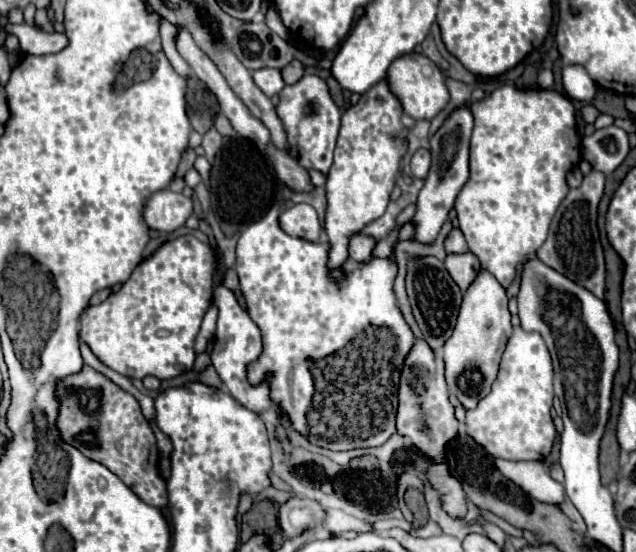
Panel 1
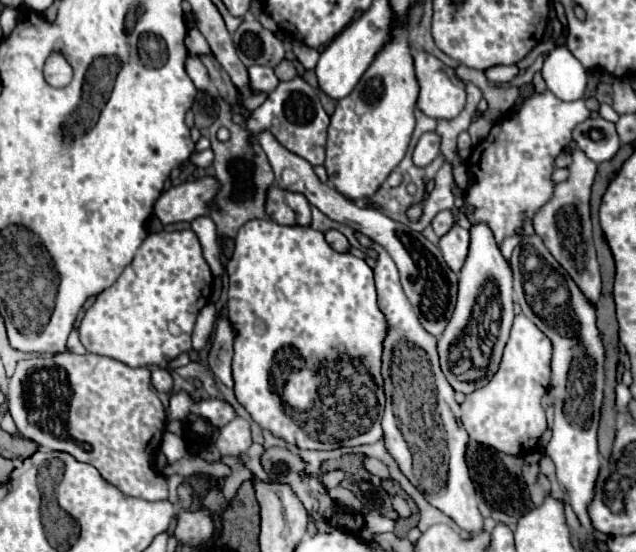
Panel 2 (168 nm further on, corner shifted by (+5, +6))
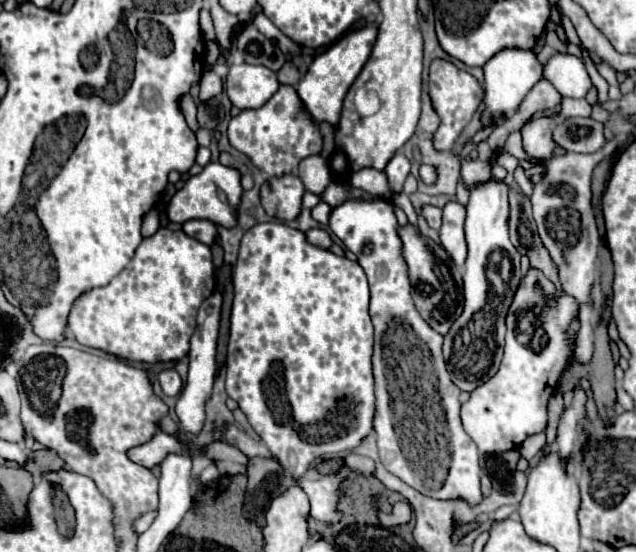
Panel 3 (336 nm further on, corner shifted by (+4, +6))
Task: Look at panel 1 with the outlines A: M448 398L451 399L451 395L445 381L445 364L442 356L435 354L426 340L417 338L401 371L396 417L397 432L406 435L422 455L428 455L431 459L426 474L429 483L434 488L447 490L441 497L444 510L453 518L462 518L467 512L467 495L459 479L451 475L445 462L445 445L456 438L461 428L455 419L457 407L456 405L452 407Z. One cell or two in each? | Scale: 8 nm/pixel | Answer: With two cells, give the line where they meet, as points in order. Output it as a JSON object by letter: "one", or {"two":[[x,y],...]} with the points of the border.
{"A":"one"}

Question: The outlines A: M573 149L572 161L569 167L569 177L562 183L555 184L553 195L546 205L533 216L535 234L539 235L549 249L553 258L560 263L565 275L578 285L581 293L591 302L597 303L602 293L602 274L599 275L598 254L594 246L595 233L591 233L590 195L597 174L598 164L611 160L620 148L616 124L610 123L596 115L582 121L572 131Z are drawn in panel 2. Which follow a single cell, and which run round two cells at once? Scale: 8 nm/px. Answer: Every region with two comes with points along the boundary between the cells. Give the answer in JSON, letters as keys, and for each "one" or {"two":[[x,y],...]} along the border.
{"A":{"two":[[574,147],[582,150],[597,164]]}}

